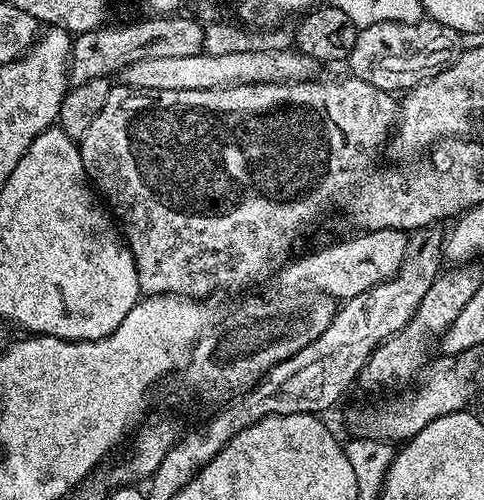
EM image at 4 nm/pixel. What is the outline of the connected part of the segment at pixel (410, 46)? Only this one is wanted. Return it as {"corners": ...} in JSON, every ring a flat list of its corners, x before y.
{"corners":[[429,18,417,20,414,24,376,22,376,26,358,29,356,46,352,46,348,61,349,75,385,92,398,94,448,70,448,66,462,55,462,42,459,32]]}

